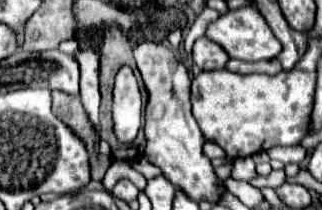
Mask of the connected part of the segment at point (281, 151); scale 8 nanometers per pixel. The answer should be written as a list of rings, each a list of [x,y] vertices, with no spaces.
[[[276,146],[267,151],[269,157],[286,164],[300,164],[306,156],[306,150],[302,146]]]

